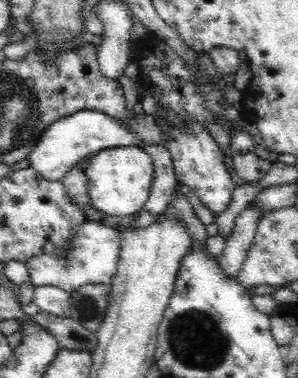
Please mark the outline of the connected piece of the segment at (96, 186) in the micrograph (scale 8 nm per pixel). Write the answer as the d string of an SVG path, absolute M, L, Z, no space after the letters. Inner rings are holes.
M135 146L105 149L90 157L82 167L88 180L87 191L89 191L93 205L99 214L103 216L133 216L139 213L147 203L151 182L153 182L153 157L145 149Z

